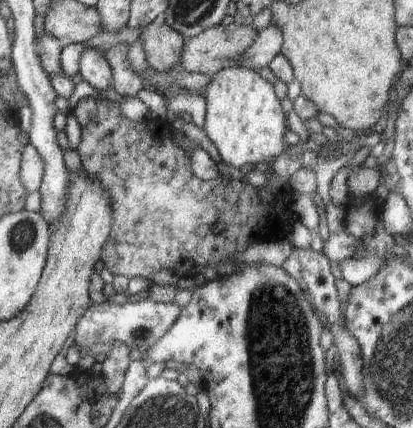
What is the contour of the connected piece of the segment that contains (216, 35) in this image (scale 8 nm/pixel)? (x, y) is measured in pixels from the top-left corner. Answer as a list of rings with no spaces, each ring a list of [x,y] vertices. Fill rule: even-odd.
[[[234,22],[229,25],[220,24],[208,28],[196,37],[185,40],[179,68],[187,72],[210,75],[210,77],[224,67],[240,68],[242,55],[252,47],[256,37],[258,37],[258,31],[252,25],[240,25]]]

